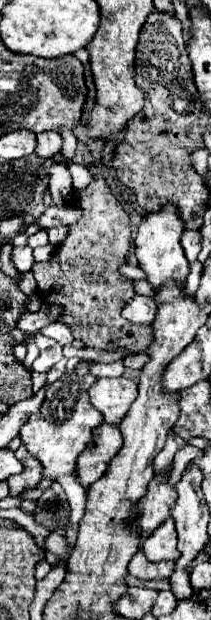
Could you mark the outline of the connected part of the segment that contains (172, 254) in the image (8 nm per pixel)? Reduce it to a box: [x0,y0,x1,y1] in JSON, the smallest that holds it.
[134,205,188,289]

